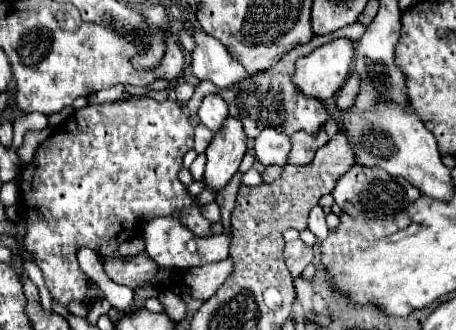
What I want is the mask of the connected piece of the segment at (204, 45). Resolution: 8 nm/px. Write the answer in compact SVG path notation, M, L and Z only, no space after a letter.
M195 27L193 37L197 41L197 47L193 51L191 69L199 79L207 79L221 89L231 89L237 83L251 79L245 67L239 65L239 61L235 61L227 49L203 29Z

